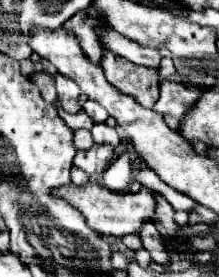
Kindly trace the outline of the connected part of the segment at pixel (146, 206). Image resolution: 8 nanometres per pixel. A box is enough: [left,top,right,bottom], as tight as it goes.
[56,184,156,236]

